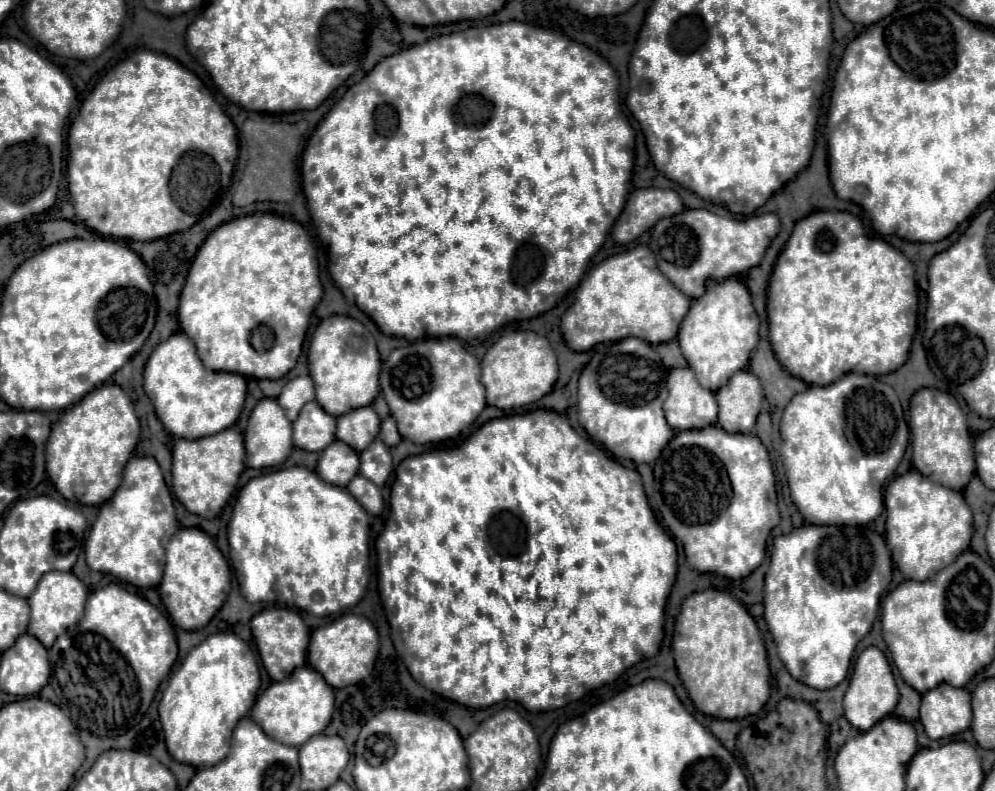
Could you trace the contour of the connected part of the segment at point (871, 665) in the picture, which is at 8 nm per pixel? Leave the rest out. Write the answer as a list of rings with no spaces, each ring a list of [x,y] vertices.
[[[878,647],[864,649],[856,659],[854,673],[850,677],[850,687],[844,695],[844,715],[850,721],[850,725],[858,731],[872,729],[878,721],[882,721],[894,711],[898,699],[900,699],[900,693],[886,655]]]

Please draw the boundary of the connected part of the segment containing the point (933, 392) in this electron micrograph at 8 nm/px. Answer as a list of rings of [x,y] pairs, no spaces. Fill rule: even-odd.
[[[920,389],[910,399],[910,433],[914,467],[938,485],[962,491],[974,475],[974,445],[958,401],[938,389]]]

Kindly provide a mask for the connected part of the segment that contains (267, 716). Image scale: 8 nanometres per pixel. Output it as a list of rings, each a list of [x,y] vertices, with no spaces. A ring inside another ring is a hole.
[[[304,665],[294,669],[294,673],[286,681],[272,683],[254,703],[252,707],[252,719],[262,725],[264,733],[268,737],[274,737],[276,741],[282,741],[284,745],[300,747],[304,745],[310,737],[322,733],[326,725],[332,719],[334,711],[334,689],[326,685],[324,677]]]

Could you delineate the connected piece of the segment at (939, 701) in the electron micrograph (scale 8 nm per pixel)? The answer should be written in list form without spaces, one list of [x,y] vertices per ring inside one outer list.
[[[938,685],[922,695],[920,721],[930,739],[946,739],[966,731],[972,723],[970,693],[952,685]]]

